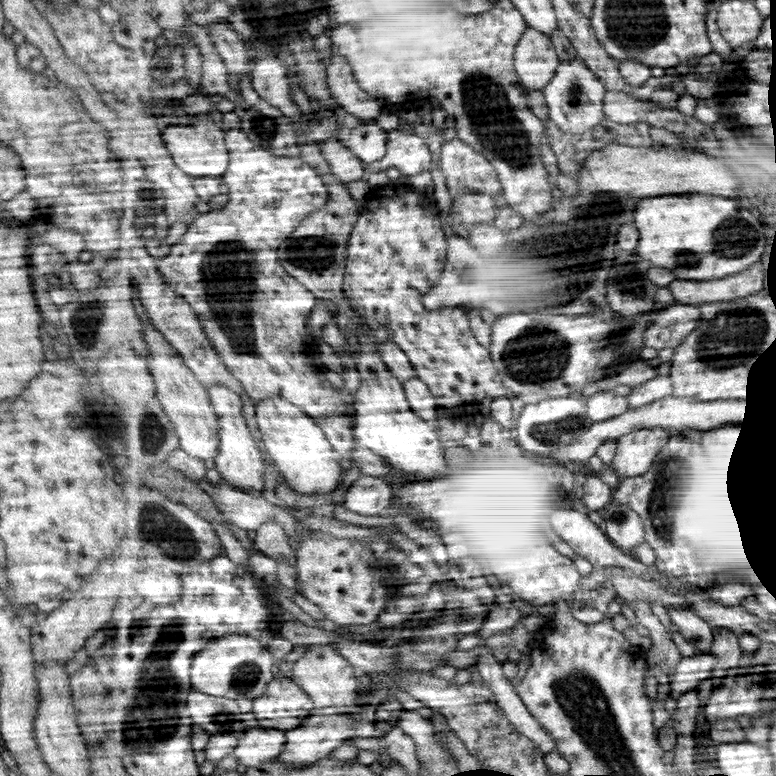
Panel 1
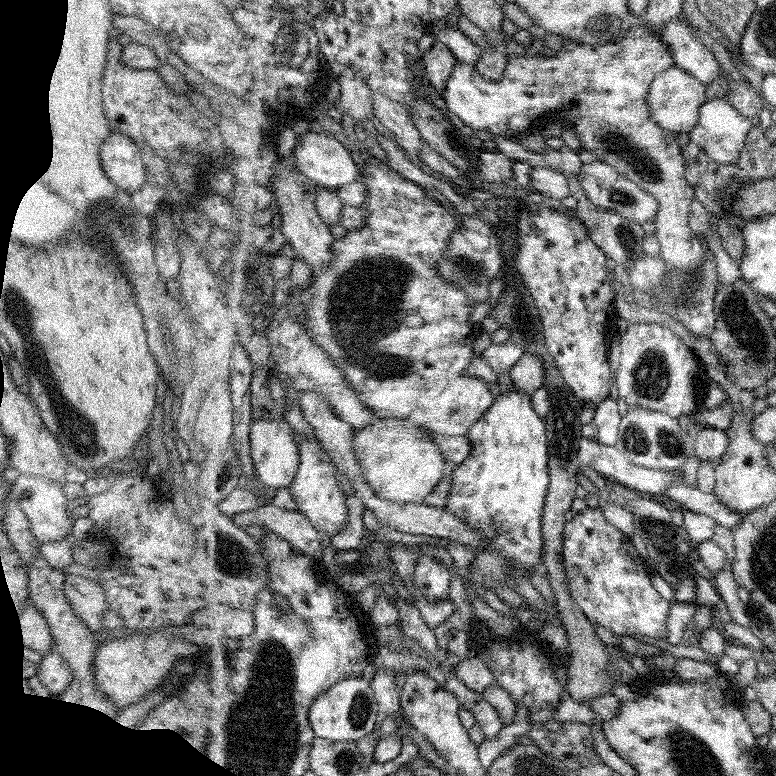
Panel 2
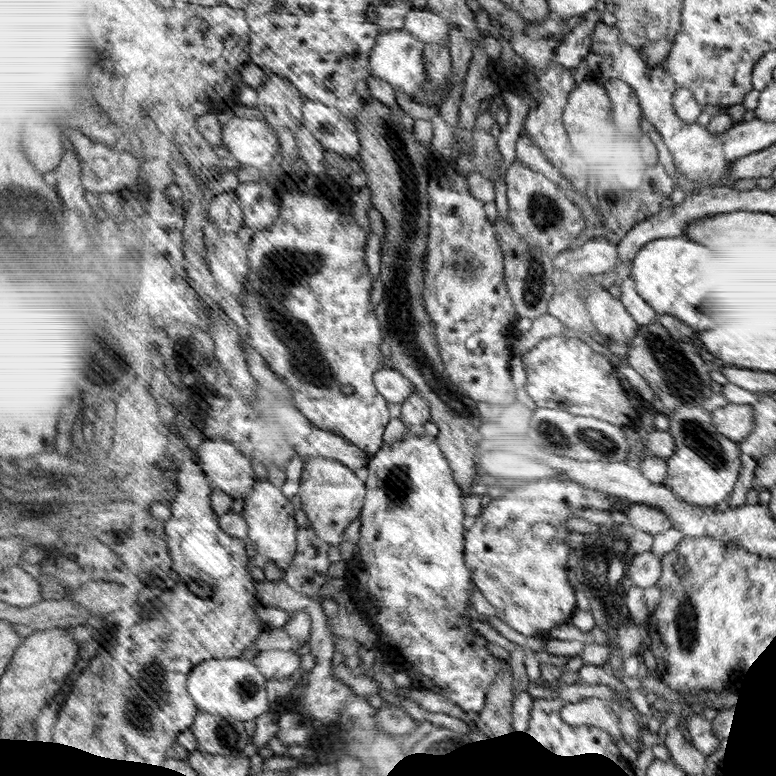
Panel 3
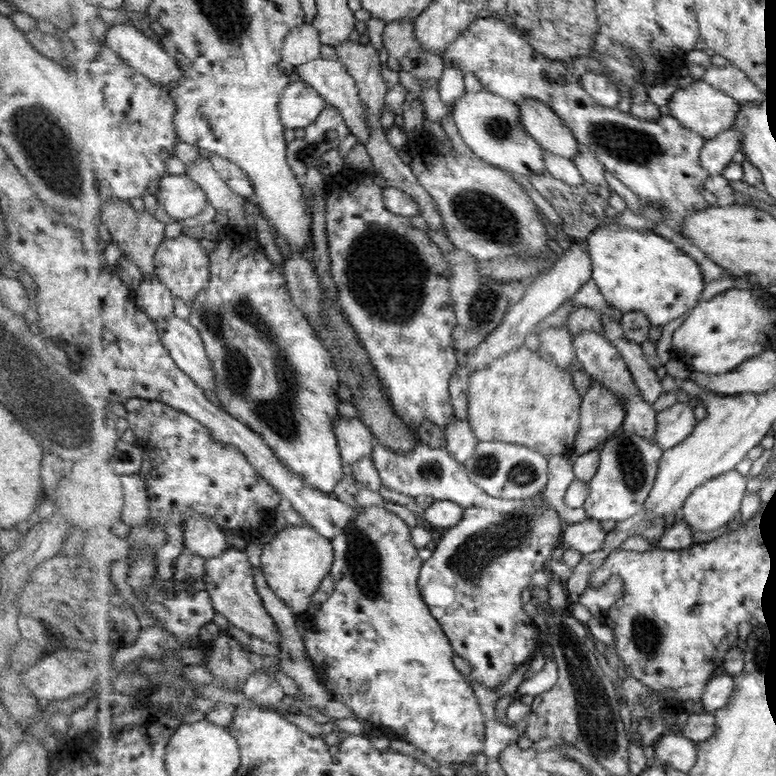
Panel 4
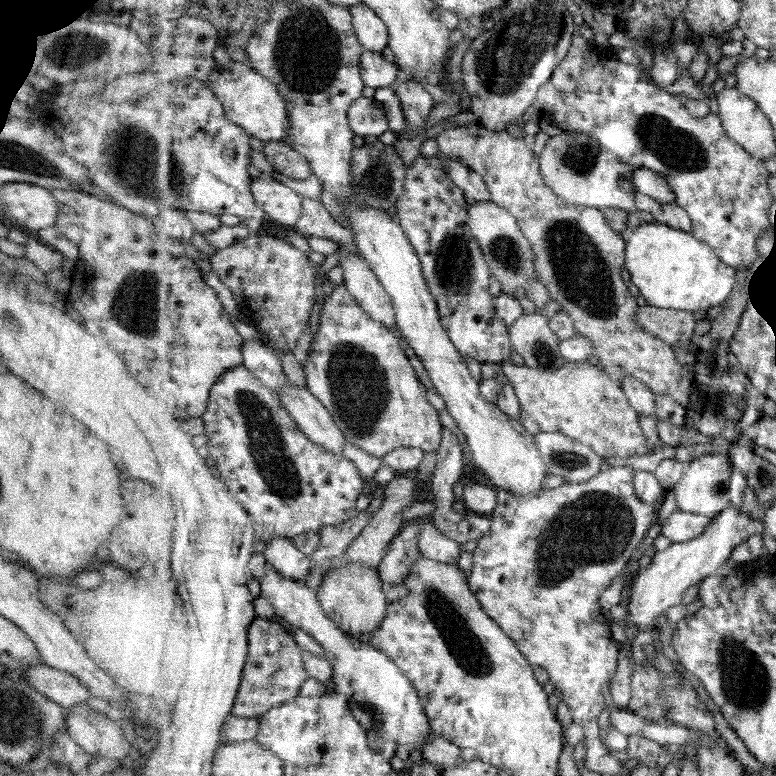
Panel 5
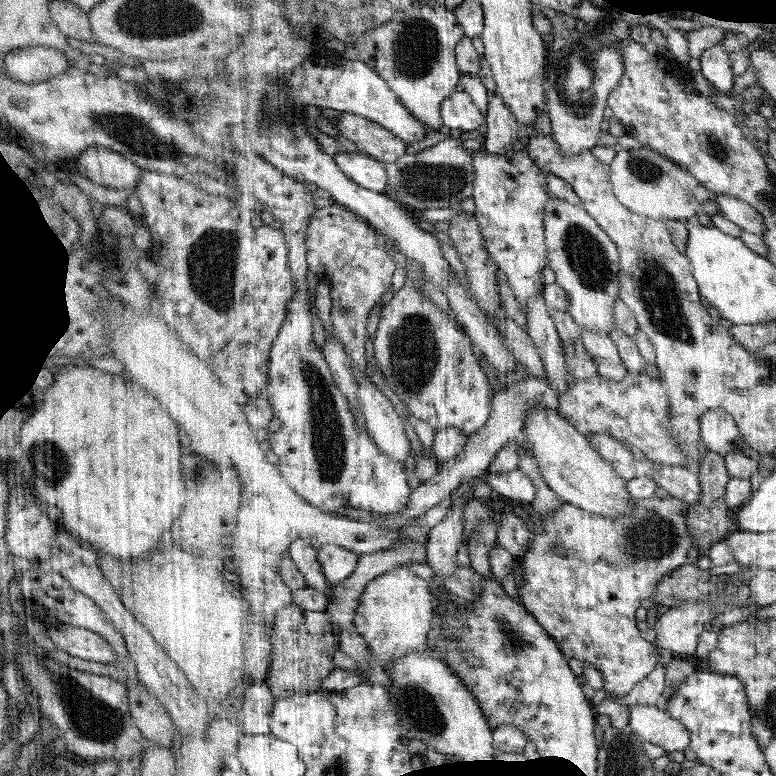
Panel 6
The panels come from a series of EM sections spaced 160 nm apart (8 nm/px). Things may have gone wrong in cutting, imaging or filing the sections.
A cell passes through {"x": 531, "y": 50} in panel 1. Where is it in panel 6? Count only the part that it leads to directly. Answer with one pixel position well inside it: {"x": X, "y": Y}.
{"x": 645, "y": 182}

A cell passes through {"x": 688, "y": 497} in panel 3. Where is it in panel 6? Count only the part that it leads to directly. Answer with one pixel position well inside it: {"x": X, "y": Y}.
{"x": 773, "y": 509}

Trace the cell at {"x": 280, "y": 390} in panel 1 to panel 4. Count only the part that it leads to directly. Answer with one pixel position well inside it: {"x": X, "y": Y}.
{"x": 273, "y": 373}

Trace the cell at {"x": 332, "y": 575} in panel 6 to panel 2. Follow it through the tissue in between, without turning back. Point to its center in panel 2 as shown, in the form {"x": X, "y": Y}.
{"x": 274, "y": 454}

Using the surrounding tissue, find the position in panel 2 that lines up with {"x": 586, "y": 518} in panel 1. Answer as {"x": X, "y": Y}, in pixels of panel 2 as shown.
{"x": 680, "y": 553}

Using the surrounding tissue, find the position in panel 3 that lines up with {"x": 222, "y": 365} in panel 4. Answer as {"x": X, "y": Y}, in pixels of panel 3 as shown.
{"x": 288, "y": 322}

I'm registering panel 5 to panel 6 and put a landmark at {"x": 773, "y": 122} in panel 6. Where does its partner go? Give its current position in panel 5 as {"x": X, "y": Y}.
{"x": 714, "y": 105}

